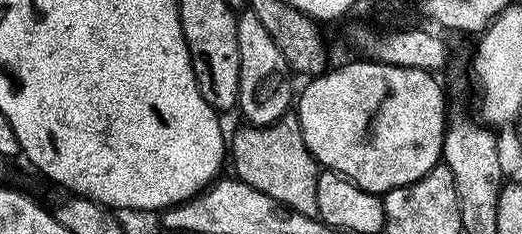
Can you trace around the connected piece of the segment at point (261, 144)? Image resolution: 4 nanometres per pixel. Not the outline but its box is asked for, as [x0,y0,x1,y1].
[232,116,320,218]

